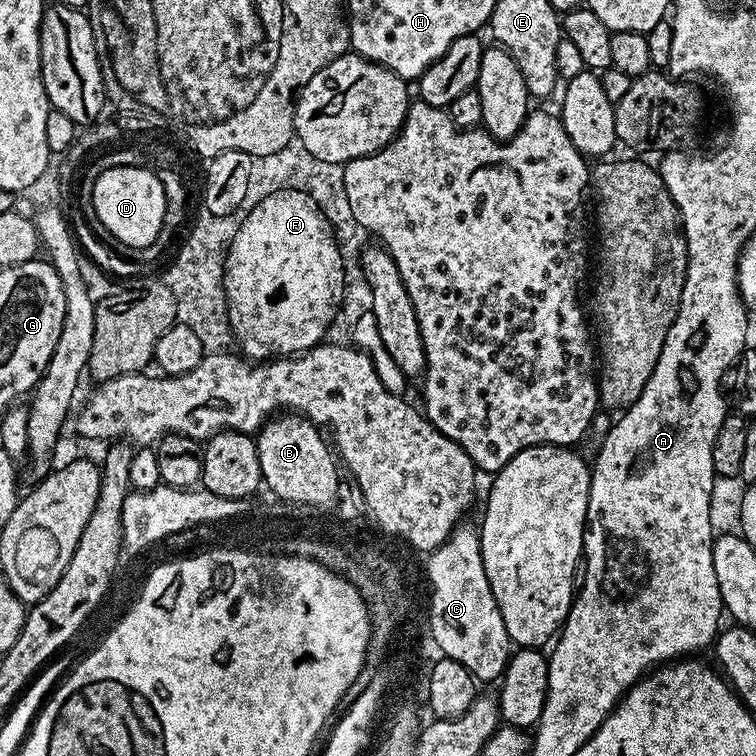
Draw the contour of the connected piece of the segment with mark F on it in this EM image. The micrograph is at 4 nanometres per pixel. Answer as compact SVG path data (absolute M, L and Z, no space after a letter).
M286 186L282 190L262 198L262 202L251 205L247 212L248 217L245 215L241 219L238 230L232 239L232 245L228 247L228 256L224 259L224 289L228 299L228 325L232 328L235 343L237 345L240 343L239 351L253 362L267 362L273 358L295 356L310 348L315 348L329 335L334 324L332 319L337 319L338 305L346 283L344 259L340 257L340 246L336 235L332 233L330 222L324 217L322 210L318 210L318 202L314 202L314 198L310 198L310 194L302 194L302 190L294 190L291 186Z

